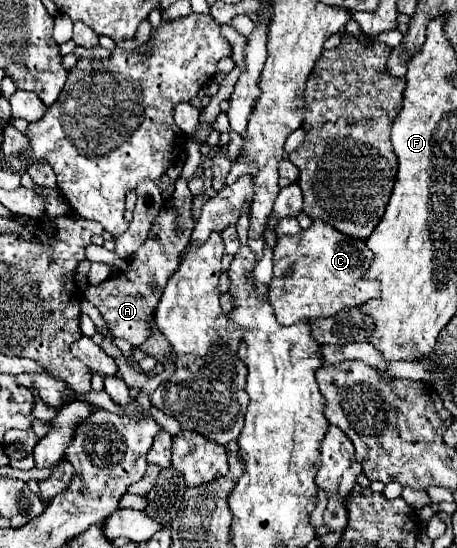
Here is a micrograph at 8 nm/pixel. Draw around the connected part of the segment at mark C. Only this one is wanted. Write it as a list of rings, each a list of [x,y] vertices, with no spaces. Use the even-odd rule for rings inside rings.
[[[315,220],[307,230],[295,236],[279,236],[273,256],[273,280],[269,282],[269,300],[275,308],[275,316],[283,326],[291,326],[297,320],[315,322],[319,316],[335,316],[339,310],[347,310],[357,304],[365,304],[379,292],[375,280],[365,280],[365,274],[373,262],[373,252],[367,248],[365,240],[351,238],[323,220]]]

